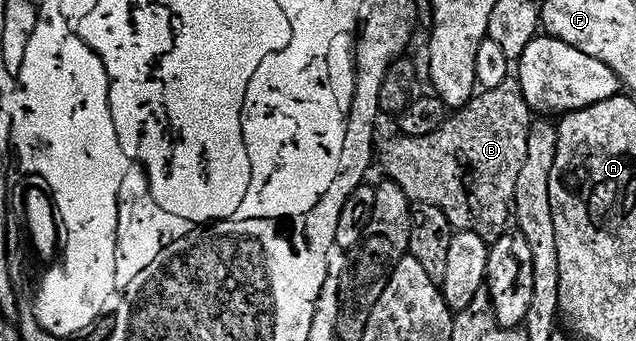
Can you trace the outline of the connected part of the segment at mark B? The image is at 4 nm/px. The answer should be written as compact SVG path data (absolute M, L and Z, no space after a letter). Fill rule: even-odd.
M503 87L496 90L484 91L479 95L473 97L472 101L464 106L463 109L459 110L455 115L449 116L447 122L443 128L437 130L436 133L432 133L429 137L407 137L407 136L397 136L397 141L392 141L384 149L384 154L379 154L378 161L384 164L384 174L383 176L387 180L393 181L405 192L408 196L410 202L415 203L417 206L422 205L433 205L441 209L446 215L446 219L450 219L453 230L456 231L466 231L466 232L476 232L478 235L487 239L496 239L501 235L507 234L508 229L513 222L516 221L516 196L518 195L518 177L522 175L522 169L524 164L528 159L528 148L530 147L530 137L532 135L532 130L528 128L528 114L532 111L529 106L524 109L524 104L527 103L523 94L519 88L513 87ZM464 149L468 149L468 197L464 197L464 189L460 189L460 175L461 175L461 162L464 161Z

